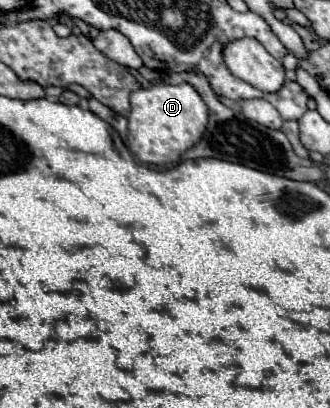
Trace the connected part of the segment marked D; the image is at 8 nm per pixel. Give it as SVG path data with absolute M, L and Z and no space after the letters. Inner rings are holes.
M155 83L151 87L137 89L131 93L131 107L133 107L133 115L129 113L127 143L131 153L139 157L141 163L155 163L155 165L177 163L179 157L187 149L191 149L205 131L207 107L189 83L181 83L181 85ZM167 129L179 133L167 133Z

